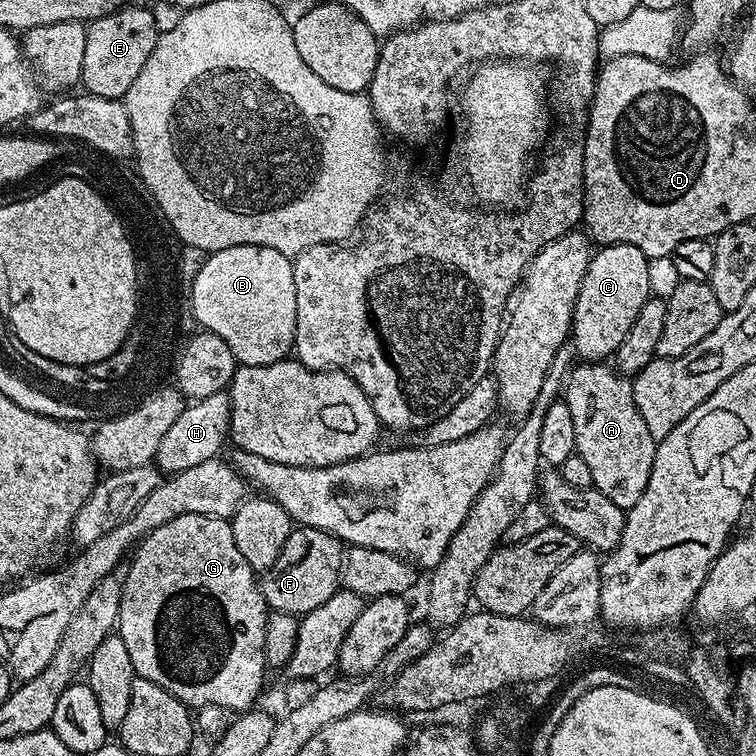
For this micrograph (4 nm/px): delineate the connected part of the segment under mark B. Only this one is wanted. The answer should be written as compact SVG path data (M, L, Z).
M230 246L211 253L192 282L193 318L230 346L237 365L266 366L285 359L296 342L292 260L266 246Z

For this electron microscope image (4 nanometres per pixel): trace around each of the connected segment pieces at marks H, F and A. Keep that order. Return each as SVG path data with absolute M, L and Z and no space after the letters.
M227 391L218 394L210 394L210 398L193 400L178 414L177 420L166 430L166 435L162 437L162 443L156 451L154 461L161 473L171 474L190 470L190 466L199 466L207 460L217 459L221 455L220 447L224 440L229 439L228 423L230 422L231 402L228 401Z
M293 527L286 546L282 546L282 554L278 554L278 562L259 577L269 609L297 618L318 610L322 602L330 602L330 598L341 591L345 559L345 545L336 536L313 528Z
M580 362L567 377L562 399L574 422L576 455L582 457L592 471L592 487L606 494L614 506L625 510L632 508L634 502L642 498L646 482L650 482L658 443L650 430L646 430L642 414L638 414L632 380L607 363Z

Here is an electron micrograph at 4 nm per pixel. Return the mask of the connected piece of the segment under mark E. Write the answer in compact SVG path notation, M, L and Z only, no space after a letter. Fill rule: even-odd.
M117 7L115 12L91 21L87 25L86 50L82 53L82 74L80 84L90 96L123 101L134 86L134 78L146 66L146 58L154 54L156 40L161 29L156 28L156 16L148 8Z

